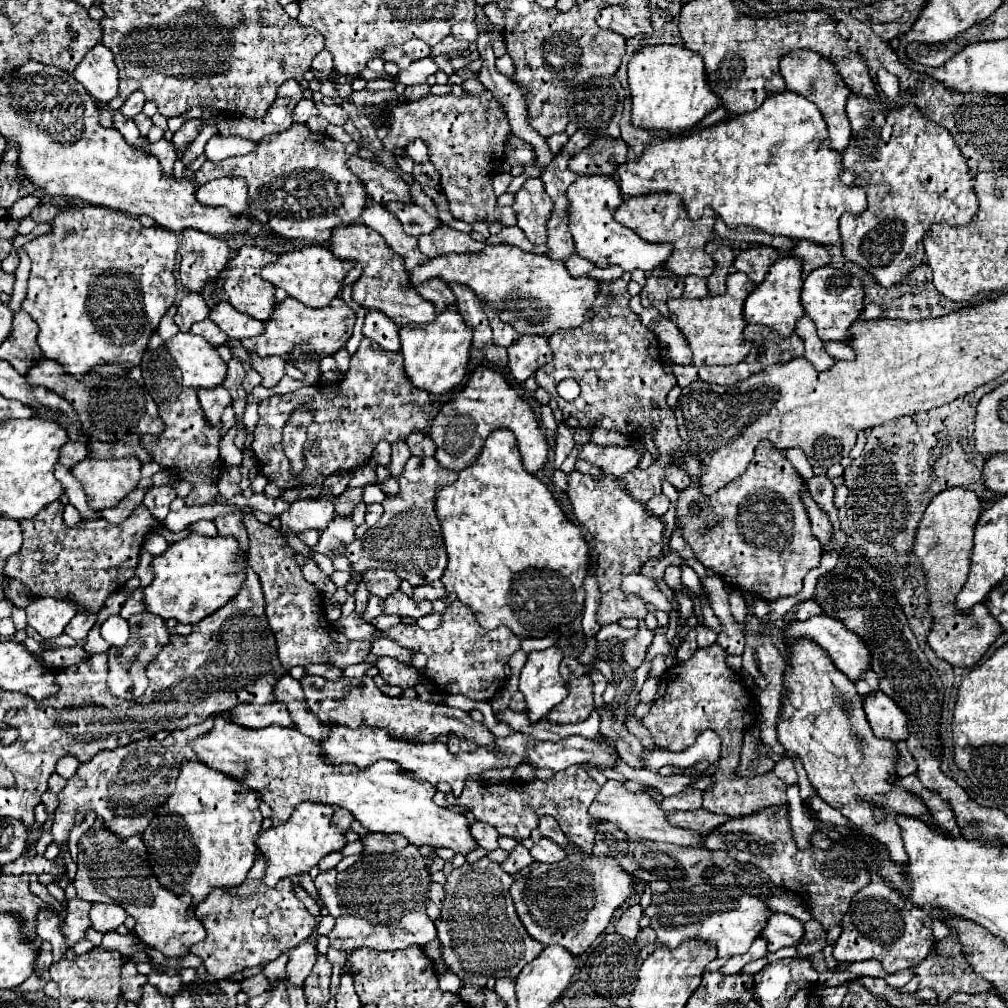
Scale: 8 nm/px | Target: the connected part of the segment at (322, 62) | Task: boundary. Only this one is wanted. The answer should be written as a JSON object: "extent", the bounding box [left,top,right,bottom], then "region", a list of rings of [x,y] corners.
{"extent":[313,49,333,71],"region":[[[323,49],[323,51],[319,51],[315,55],[313,69],[317,69],[317,71],[331,71],[333,69],[333,57],[331,57],[331,53],[327,49]]]}

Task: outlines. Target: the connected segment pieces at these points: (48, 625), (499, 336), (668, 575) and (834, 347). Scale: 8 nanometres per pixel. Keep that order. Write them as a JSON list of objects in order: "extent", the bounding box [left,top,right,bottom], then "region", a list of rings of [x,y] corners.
[{"extent":[27,597,75,637],"region":[[[51,597],[31,601],[27,607],[27,623],[43,637],[59,637],[65,629],[65,625],[75,617],[75,607],[71,603],[63,603]]]},{"extent":[489,315,519,347],"region":[[[491,315],[489,323],[491,323],[491,329],[493,329],[493,343],[495,345],[509,347],[515,339],[519,339],[519,333],[509,323],[503,323],[497,315]]]},{"extent":[663,565,683,591],"region":[[[673,565],[667,567],[663,579],[671,585],[673,591],[681,591],[681,589],[683,589],[683,585],[681,585],[681,569],[679,569],[679,567],[673,567]]]},{"extent":[827,341,853,359],"region":[[[837,341],[837,343],[831,343],[831,345],[827,347],[827,353],[829,353],[833,359],[853,359],[853,353],[851,353],[849,349],[851,349],[851,347],[849,347],[847,343]]]}]

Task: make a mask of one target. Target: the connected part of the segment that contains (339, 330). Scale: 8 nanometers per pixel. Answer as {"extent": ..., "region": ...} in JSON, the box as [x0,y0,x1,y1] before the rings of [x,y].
{"extent":[251,297,355,383],"region":[[[287,297],[285,301],[277,303],[271,317],[265,321],[265,331],[259,335],[259,339],[251,339],[253,347],[251,351],[259,357],[273,357],[279,355],[287,363],[299,365],[301,371],[311,375],[311,383],[315,383],[321,377],[319,371],[319,359],[321,355],[333,355],[337,349],[345,347],[347,339],[353,333],[355,325],[355,313],[347,307],[347,303],[341,297],[335,297],[327,307],[313,309],[303,305],[301,301]]]}

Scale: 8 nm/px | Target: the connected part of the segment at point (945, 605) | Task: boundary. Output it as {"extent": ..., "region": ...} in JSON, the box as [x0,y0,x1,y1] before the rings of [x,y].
{"extent":[913,487,1001,667],"region":[[[961,487],[945,489],[927,505],[913,541],[913,553],[919,559],[923,575],[927,579],[927,601],[933,615],[933,625],[927,641],[937,657],[945,659],[953,667],[973,667],[1001,633],[999,623],[991,619],[987,609],[975,611],[975,615],[959,615],[953,605],[957,593],[967,581],[969,555],[973,547],[973,527],[979,515],[981,499],[973,491],[965,491]]]}

